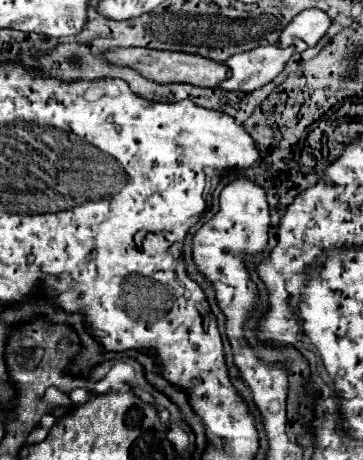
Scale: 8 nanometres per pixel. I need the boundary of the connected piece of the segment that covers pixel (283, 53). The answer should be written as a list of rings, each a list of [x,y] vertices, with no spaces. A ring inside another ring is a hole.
[[[264,45],[246,53],[238,53],[226,61],[232,77],[220,87],[228,91],[254,91],[274,81],[290,61],[296,49],[280,45]]]

